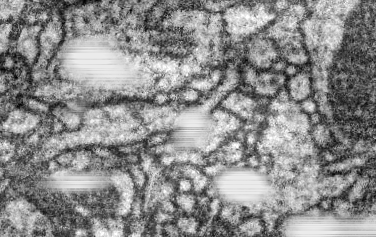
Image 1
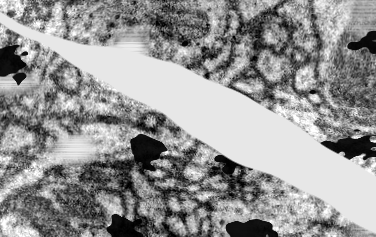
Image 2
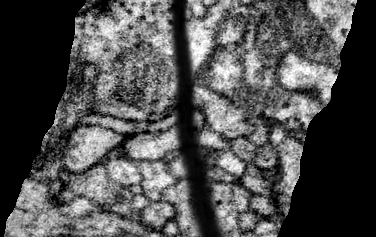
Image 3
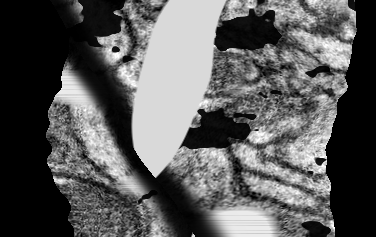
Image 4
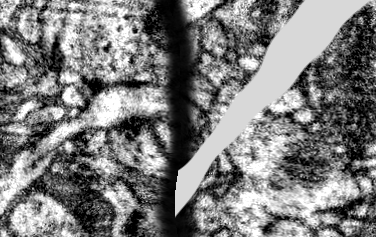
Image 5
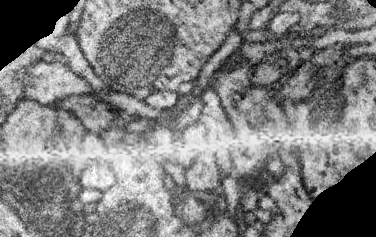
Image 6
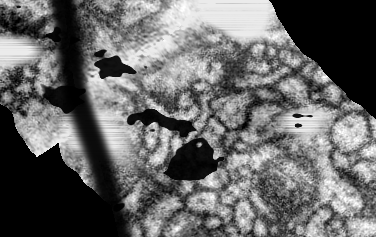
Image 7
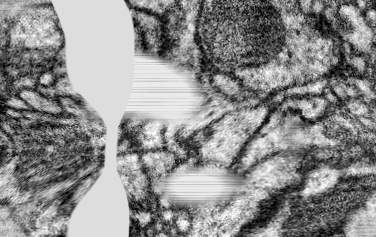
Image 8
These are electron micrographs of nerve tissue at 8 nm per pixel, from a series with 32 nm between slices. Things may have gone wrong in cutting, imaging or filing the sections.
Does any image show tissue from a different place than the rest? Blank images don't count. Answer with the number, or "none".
4

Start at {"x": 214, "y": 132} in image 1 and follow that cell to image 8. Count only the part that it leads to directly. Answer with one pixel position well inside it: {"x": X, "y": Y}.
{"x": 141, "y": 127}

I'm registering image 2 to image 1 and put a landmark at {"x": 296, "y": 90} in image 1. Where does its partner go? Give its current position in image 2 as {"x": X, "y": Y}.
{"x": 301, "y": 80}

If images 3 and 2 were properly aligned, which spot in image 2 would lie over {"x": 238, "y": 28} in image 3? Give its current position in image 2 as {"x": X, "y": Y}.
{"x": 68, "y": 175}

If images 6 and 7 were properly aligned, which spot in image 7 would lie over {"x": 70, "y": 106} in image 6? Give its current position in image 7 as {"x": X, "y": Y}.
{"x": 154, "y": 224}

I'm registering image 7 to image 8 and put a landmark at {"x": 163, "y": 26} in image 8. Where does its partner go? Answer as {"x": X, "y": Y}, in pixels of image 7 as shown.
{"x": 144, "y": 220}

